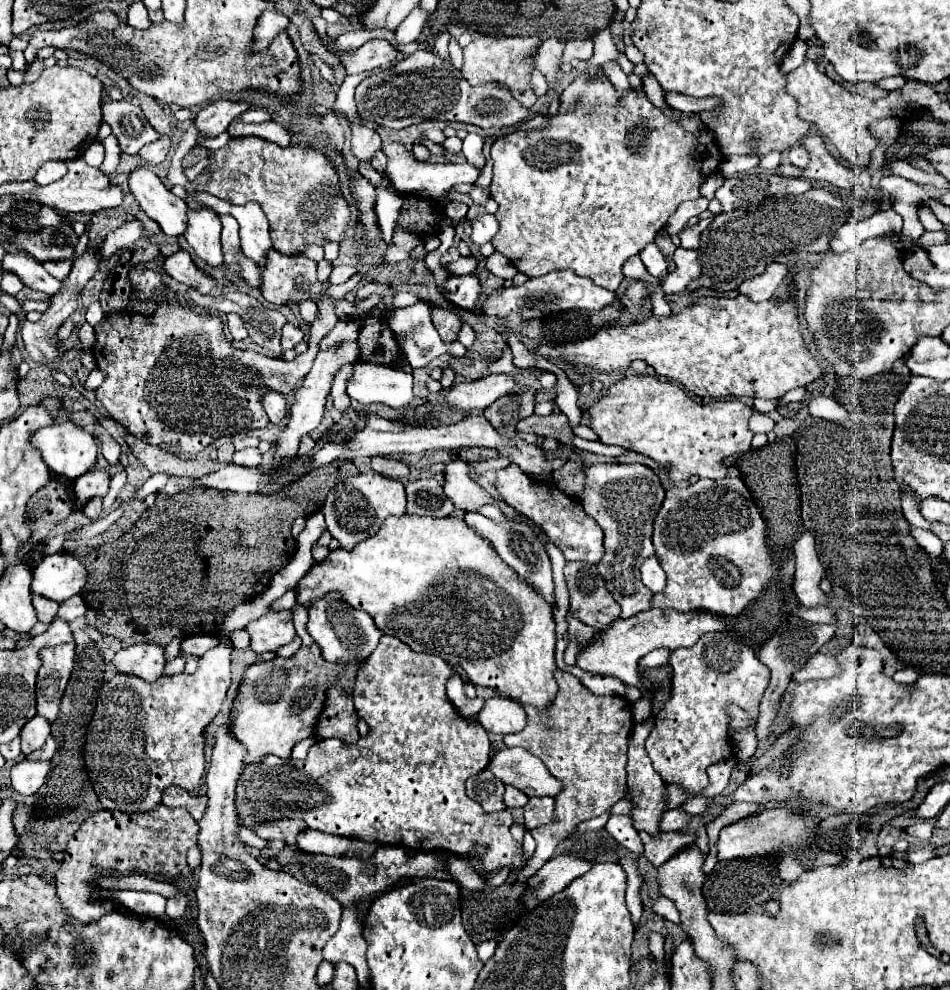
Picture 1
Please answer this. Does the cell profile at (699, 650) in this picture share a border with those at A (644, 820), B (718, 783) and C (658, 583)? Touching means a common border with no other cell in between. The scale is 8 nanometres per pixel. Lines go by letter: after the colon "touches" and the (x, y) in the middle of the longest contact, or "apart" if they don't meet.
A: touches (649, 757)
B: touches (707, 773)
C: apart

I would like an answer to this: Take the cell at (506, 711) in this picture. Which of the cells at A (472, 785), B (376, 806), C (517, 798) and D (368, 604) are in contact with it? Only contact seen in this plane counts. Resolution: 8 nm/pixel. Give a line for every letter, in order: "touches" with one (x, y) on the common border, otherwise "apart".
A: apart
B: touches (483, 728)
C: apart
D: touches (514, 700)

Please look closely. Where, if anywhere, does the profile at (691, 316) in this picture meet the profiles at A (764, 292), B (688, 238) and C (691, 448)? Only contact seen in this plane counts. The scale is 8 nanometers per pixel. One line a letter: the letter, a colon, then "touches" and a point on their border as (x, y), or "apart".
A: touches (754, 300)
B: apart
C: touches (726, 398)

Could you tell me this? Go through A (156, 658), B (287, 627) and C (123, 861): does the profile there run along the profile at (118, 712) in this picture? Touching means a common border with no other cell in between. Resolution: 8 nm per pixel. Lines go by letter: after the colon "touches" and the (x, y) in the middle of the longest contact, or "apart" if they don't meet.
A: touches (139, 676)
B: touches (257, 618)
C: touches (132, 813)

